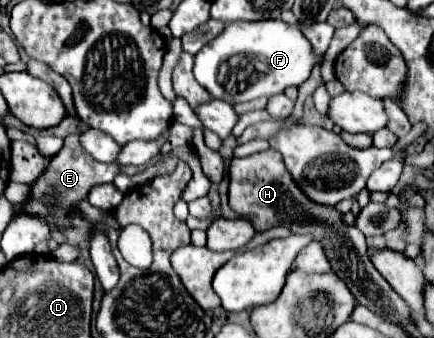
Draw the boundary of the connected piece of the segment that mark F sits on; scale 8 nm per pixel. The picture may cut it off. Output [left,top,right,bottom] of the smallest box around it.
[195,19,321,103]

